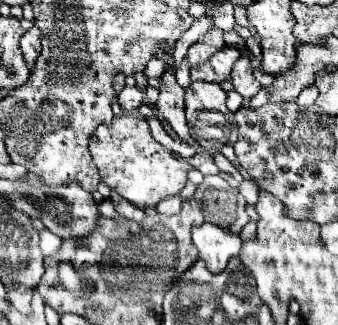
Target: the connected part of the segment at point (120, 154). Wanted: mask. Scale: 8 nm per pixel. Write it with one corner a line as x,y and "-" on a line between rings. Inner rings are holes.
123,112
121,116
115,116
111,124
99,124
89,138
89,152
101,180
143,210
179,194
187,182
187,172
193,170
189,162
179,160
175,152
167,150
151,136
147,118
139,112

